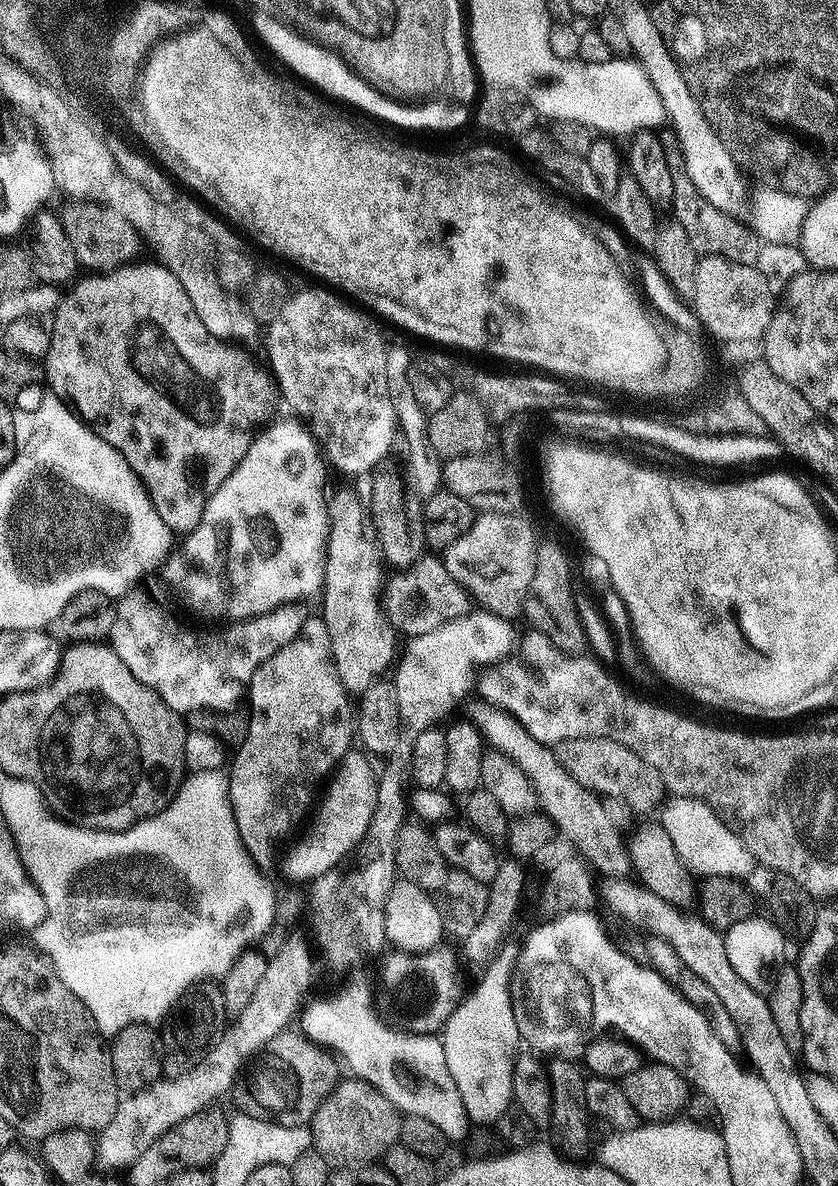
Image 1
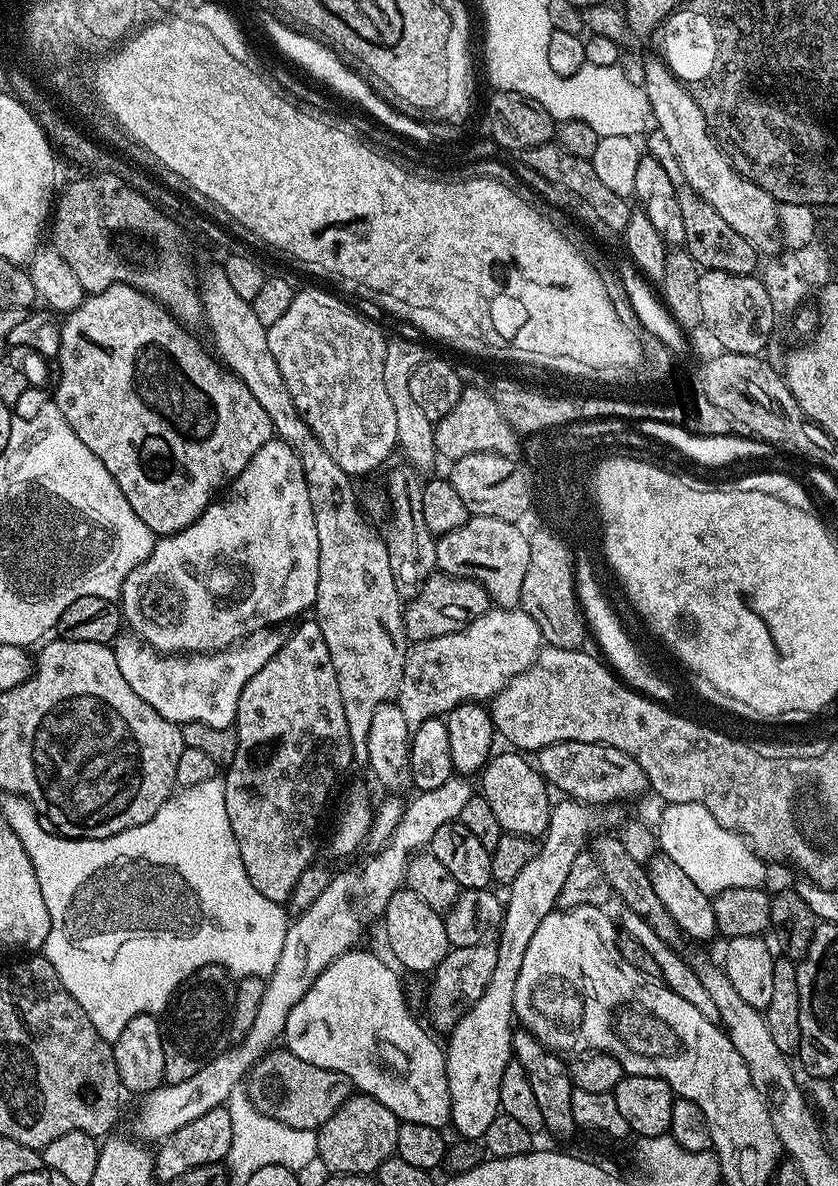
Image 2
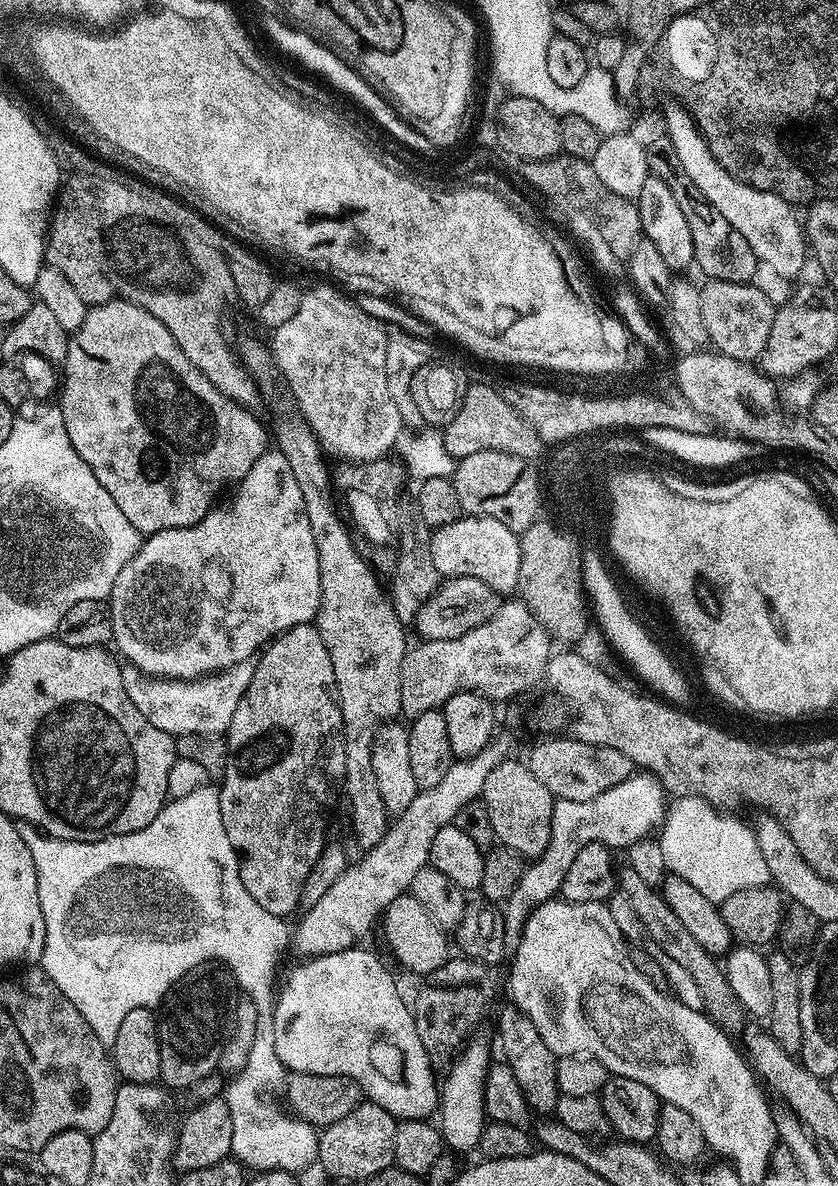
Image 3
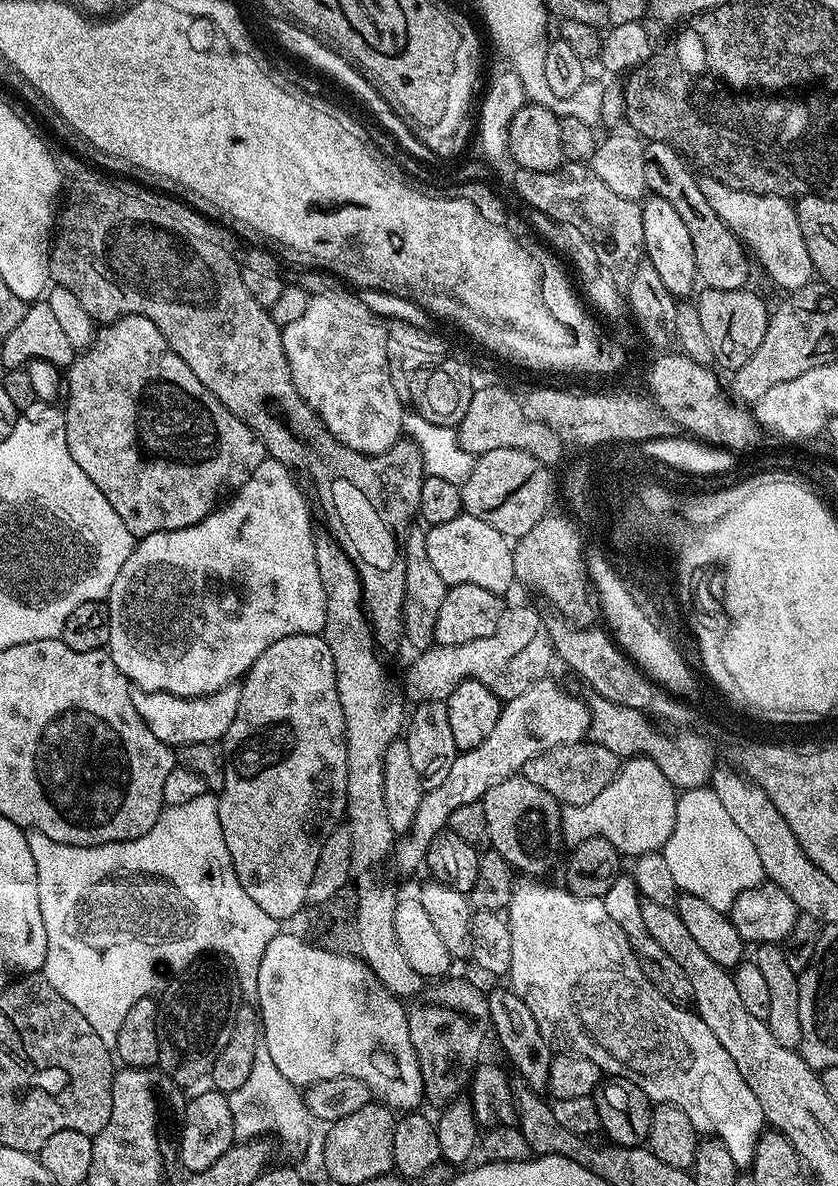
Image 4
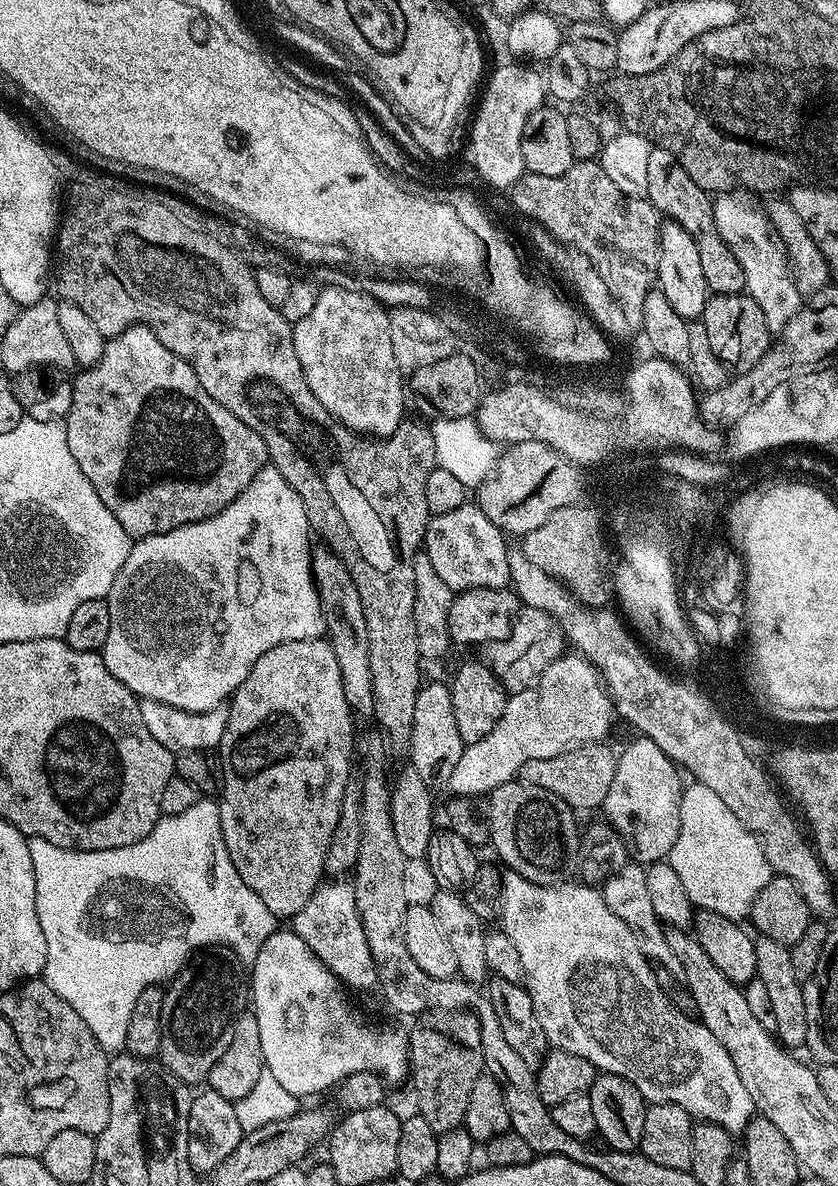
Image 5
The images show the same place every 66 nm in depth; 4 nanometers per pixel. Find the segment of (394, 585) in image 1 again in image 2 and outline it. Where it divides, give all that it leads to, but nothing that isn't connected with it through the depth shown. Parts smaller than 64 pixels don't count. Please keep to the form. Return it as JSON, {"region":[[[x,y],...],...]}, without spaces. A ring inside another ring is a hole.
{"region":[[[439,570],[433,572],[419,588],[415,589],[413,596],[416,597],[409,604],[407,601],[404,608],[404,635],[412,642],[438,638],[442,634],[450,634],[459,628],[465,628],[467,624],[474,622],[474,618],[486,614],[490,607],[488,592],[478,582],[464,580],[461,576],[446,576]]]}

